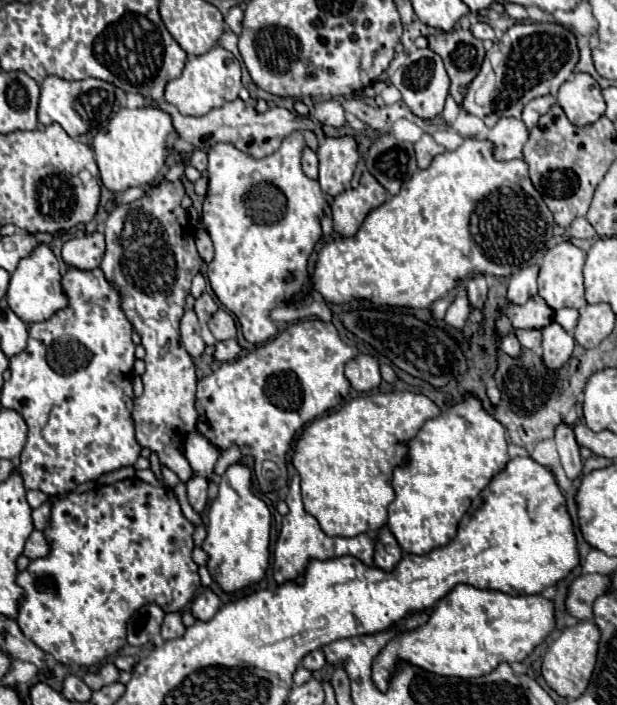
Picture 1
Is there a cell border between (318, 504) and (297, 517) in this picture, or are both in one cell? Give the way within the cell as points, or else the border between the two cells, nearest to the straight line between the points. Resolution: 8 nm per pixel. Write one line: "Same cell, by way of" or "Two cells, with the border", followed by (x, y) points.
Two cells, with the border (296, 474), (299, 475), (301, 481), (301, 496), (304, 509), (318, 520), (322, 531), (326, 535), (330, 537), (356, 537), (356, 535), (365, 533)

